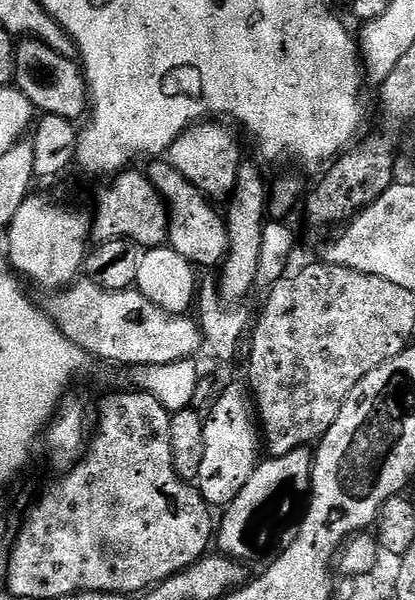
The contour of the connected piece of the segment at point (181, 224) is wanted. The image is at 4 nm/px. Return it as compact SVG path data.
M174 170L167 171L163 195L165 206L169 209L169 239L168 247L173 248L183 258L187 258L198 269L216 269L225 263L229 253L229 231L225 225L222 213L216 212L214 201L204 196L190 180L185 180L183 174Z

